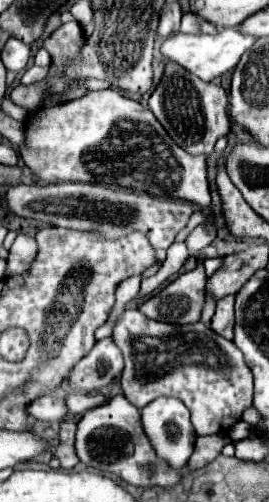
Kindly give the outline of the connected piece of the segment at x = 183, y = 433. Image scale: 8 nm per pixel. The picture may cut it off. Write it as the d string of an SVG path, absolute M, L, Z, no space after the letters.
M159 397L151 401L145 409L141 409L141 423L159 457L163 457L175 469L187 465L197 435L193 433L193 425L189 421L189 409L181 401L177 401L175 397Z

